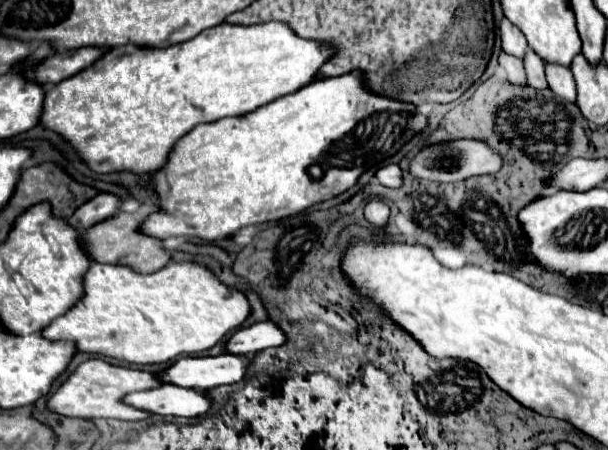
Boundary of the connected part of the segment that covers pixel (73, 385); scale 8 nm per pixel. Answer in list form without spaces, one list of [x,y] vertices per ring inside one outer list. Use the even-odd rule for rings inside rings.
[[[91,358],[75,368],[71,376],[57,388],[57,392],[49,398],[47,408],[55,414],[67,416],[67,418],[83,418],[83,420],[95,420],[95,418],[117,418],[117,420],[145,420],[151,414],[139,412],[135,408],[127,408],[123,404],[123,396],[137,390],[155,388],[159,382],[151,372],[135,370],[135,368],[123,368],[113,366],[101,358]]]

